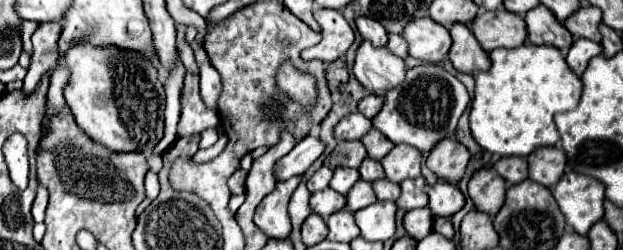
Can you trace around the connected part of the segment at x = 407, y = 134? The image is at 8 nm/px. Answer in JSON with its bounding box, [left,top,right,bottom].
[372,63,470,151]

